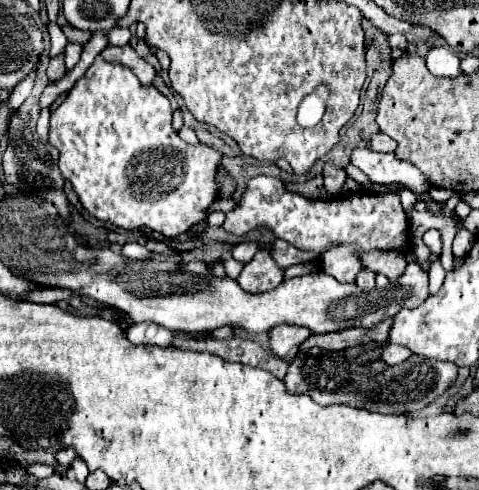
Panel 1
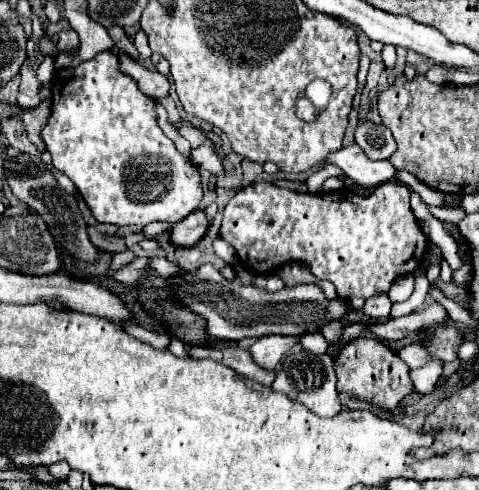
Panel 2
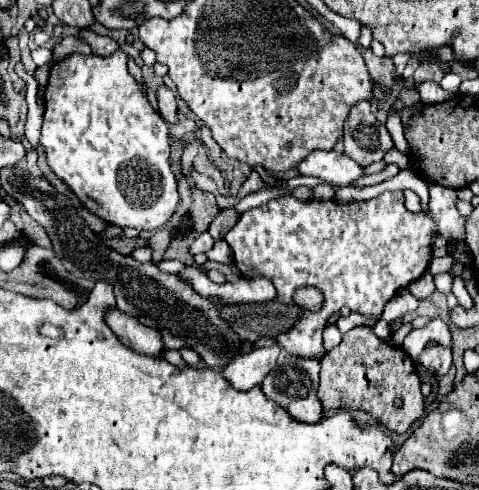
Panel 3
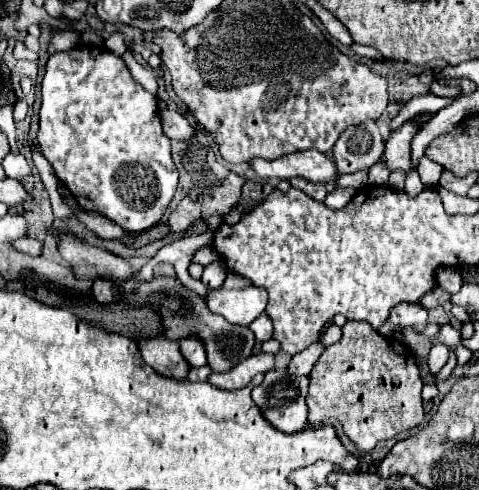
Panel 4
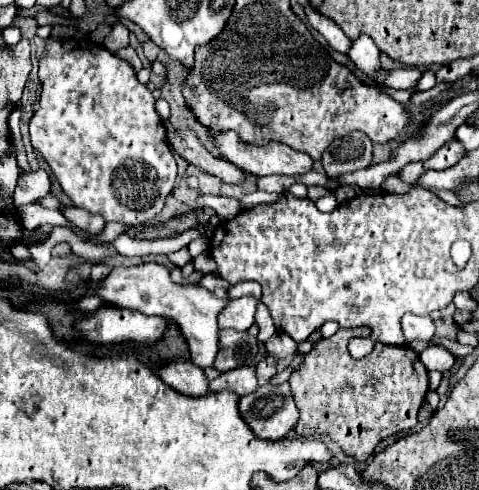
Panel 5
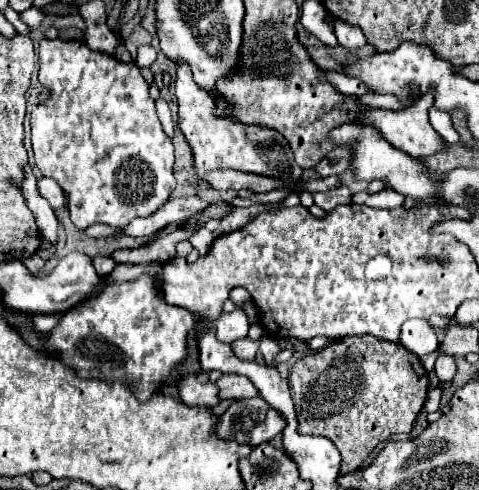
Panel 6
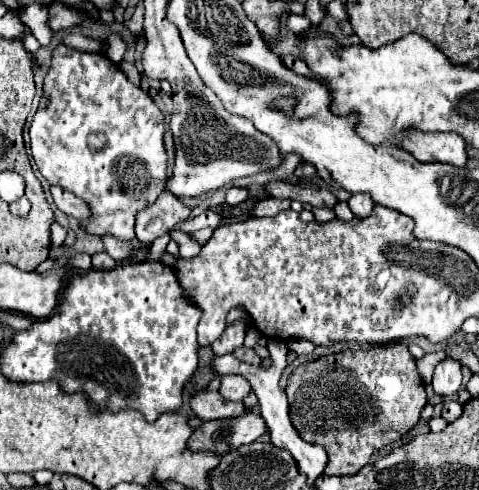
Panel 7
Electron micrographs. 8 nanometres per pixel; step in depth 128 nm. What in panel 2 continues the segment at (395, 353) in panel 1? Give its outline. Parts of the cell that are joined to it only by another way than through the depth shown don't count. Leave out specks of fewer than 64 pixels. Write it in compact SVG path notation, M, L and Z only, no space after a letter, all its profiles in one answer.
M408 344L408 346L402 346L400 350L394 350L394 352L408 364L408 368L420 368L430 358L430 354L426 352L426 348L422 344Z

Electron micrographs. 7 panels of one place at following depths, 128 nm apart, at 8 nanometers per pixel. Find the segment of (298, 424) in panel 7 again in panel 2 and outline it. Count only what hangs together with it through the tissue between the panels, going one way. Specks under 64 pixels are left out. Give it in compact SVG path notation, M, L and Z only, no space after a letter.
M356 338L348 342L336 358L336 374L338 374L338 390L352 392L362 400L370 400L384 410L396 408L406 396L414 394L412 380L408 374L408 366L400 360L388 346L384 346L376 338Z

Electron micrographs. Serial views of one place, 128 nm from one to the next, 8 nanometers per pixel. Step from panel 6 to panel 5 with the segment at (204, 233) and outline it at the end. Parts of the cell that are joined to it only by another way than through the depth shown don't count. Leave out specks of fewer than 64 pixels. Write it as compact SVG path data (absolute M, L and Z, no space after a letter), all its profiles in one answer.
M194 228L186 230L184 234L176 236L176 238L164 238L164 240L132 240L126 234L120 234L120 238L116 238L112 242L114 250L122 256L146 256L146 254L170 254L174 250L180 250L182 246L190 244L192 240L200 238L202 234Z

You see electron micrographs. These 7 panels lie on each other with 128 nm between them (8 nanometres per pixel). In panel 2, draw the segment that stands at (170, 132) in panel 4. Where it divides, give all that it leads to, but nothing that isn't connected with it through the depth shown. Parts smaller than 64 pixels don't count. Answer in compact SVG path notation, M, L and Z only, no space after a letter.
M118 54L120 60L120 70L126 72L128 76L132 76L138 82L138 88L146 94L150 94L152 98L164 98L168 96L168 78L162 76L160 72L152 72L146 66L138 64L136 60L132 60L128 54Z

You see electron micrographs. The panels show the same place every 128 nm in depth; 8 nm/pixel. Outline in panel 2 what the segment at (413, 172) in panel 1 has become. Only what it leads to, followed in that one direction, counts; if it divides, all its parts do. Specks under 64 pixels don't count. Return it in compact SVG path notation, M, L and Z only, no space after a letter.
M358 144L342 148L330 154L326 160L340 166L346 176L350 176L356 184L368 188L376 188L384 182L390 182L398 174L390 160L368 160L368 156L364 156L364 150L360 150Z

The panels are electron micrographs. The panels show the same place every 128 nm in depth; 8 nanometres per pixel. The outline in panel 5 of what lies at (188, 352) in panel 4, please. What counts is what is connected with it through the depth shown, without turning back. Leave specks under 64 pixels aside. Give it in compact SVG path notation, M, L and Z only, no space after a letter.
M154 262L132 268L114 268L106 282L94 286L94 294L100 294L110 304L116 304L120 308L138 310L148 316L162 316L176 322L182 336L186 338L192 364L196 364L198 368L208 368L214 364L218 352L218 314L228 304L228 300L216 298L202 286L172 284L170 270Z

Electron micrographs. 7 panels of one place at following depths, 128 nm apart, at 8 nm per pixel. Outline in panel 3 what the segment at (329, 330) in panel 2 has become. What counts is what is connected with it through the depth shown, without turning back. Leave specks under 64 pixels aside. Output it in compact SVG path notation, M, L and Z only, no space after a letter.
M296 288L294 302L306 304L308 310L320 310L323 304L323 296L318 288Z

